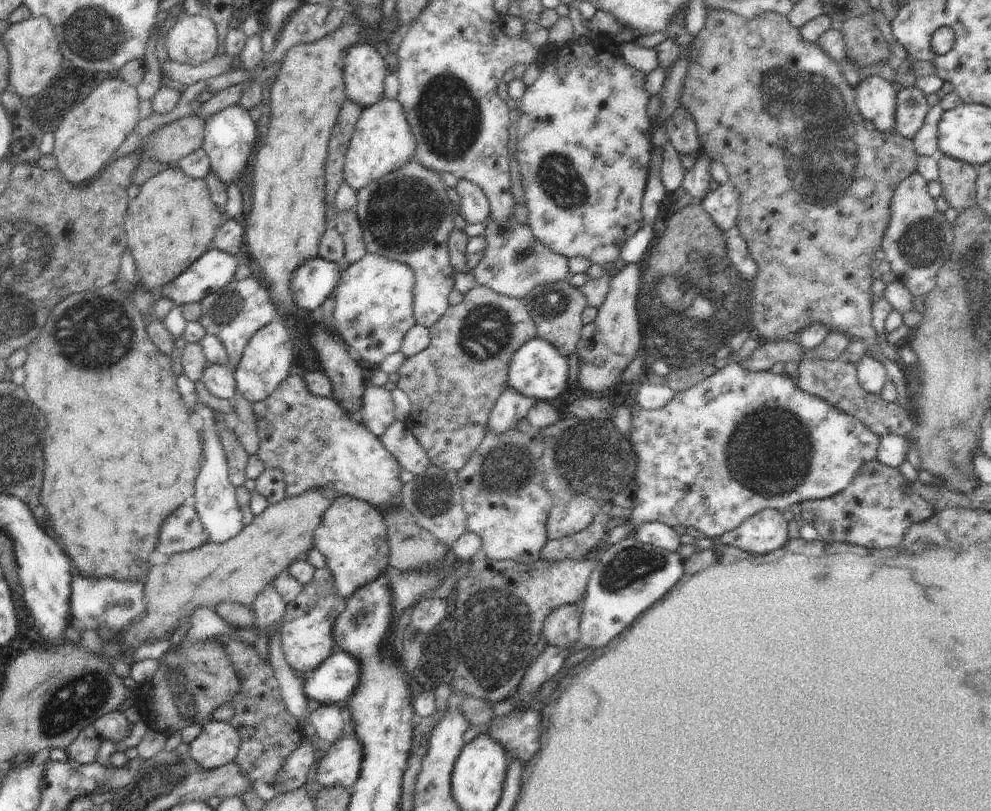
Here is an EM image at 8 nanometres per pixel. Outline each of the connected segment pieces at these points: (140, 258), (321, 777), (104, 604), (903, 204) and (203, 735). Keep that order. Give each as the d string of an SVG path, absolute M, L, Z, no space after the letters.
M168 166L156 176L149 178L140 188L136 198L127 208L123 229L127 236L128 249L132 251L135 268L144 290L157 294L164 285L172 283L193 262L196 262L208 249L215 237L223 217L218 206L210 198L206 179L188 176L179 166Z
M354 734L327 746L316 768L318 788L353 787L360 774L362 753L360 741Z
M74 574L72 578L71 597L69 600L69 624L81 634L87 630L97 630L99 626L107 626L111 631L124 630L134 619L145 617L147 602L142 582L122 582L112 576L104 576L104 580L96 580L94 576Z
M914 171L896 187L891 200L891 217L881 240L881 248L885 252L885 260L891 264L891 271L914 296L926 296L934 290L937 272L949 261L948 256L951 256L950 246L944 244L944 230L930 226L937 206L935 198L928 192L927 183L918 171Z
M210 720L190 744L190 756L205 769L217 769L235 760L241 740L227 722Z

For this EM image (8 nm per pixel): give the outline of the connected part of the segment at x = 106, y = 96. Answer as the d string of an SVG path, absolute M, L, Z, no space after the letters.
M120 78L106 79L102 81L92 92L63 118L56 128L53 155L56 156L57 168L64 178L73 185L78 185L85 180L91 179L95 174L109 162L109 158L116 149L128 138L133 128L140 121L140 110L138 104L142 99L138 97L136 87L130 86Z

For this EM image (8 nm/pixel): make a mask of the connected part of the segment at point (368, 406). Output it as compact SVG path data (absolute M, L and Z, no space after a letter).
M368 385L363 392L358 419L377 437L384 434L395 421L395 404L391 392L383 386Z

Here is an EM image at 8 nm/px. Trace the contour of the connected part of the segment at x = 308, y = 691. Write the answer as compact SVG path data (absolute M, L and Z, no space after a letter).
M336 651L308 674L303 693L321 705L343 705L360 677L359 662L347 652Z

